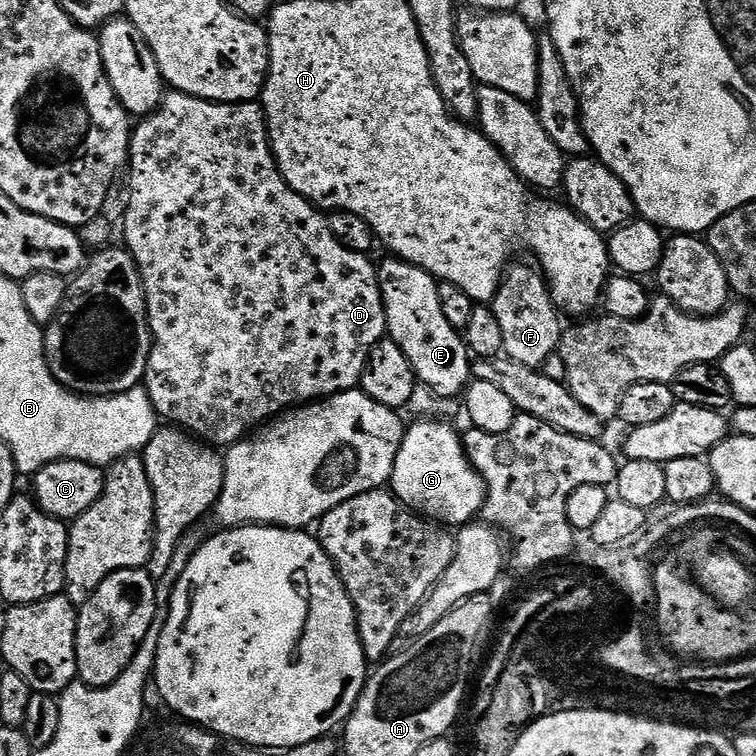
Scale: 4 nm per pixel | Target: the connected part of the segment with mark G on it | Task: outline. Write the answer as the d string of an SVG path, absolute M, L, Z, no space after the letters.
M427 418L405 431L394 462L390 491L405 508L441 526L473 523L481 515L486 495L484 479L468 460L461 433L456 433L448 422Z

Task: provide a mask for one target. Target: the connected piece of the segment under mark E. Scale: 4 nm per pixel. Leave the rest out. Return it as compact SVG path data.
M387 259L378 264L387 335L398 342L402 354L410 358L419 383L447 400L459 397L473 379L474 360L463 335L446 319L438 298L440 284L435 276L410 262Z

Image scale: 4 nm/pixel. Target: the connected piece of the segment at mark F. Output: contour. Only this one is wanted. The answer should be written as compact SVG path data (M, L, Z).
M524 264L509 267L490 307L502 330L503 355L514 362L522 362L522 366L540 370L551 356L557 355L562 335L562 313L552 301L543 271L533 268Z

